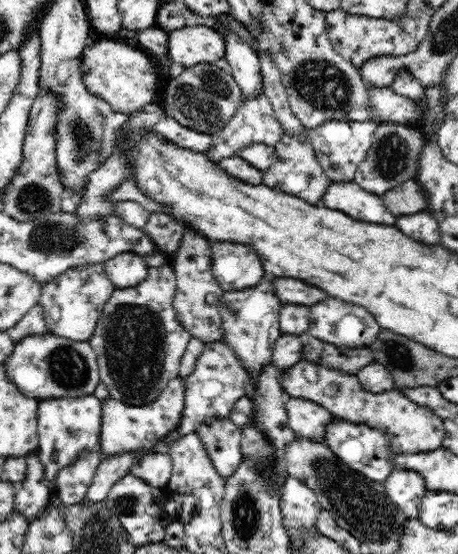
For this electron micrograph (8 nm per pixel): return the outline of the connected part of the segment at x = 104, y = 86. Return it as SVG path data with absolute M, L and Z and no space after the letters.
M113 36L94 42L91 47L83 50L81 70L83 83L91 94L109 102L113 111L130 115L140 112L148 103L153 103L156 91L161 85L160 74L151 63L150 55Z

